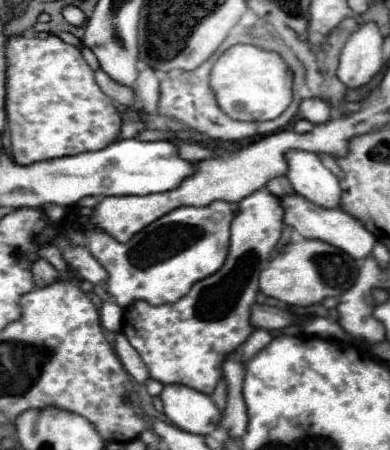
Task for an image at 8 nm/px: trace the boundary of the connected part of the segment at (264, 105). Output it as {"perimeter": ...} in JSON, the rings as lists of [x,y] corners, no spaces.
{"perimeter":[[[236,44],[236,46],[228,48],[216,60],[216,64],[212,68],[210,86],[216,94],[218,106],[230,118],[234,118],[234,120],[274,120],[292,104],[292,80],[294,80],[294,72],[278,52],[262,50],[252,44]]]}

